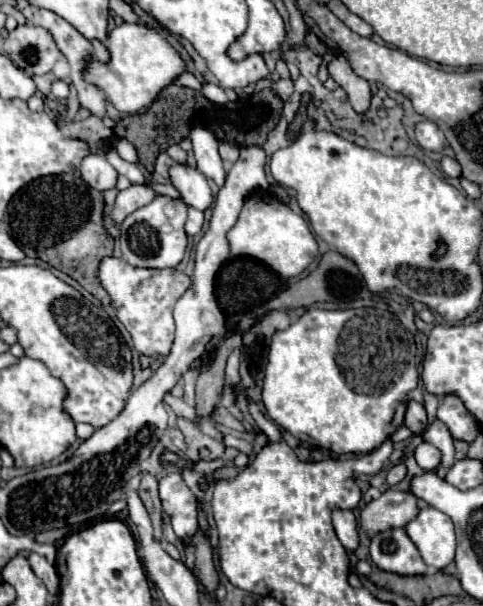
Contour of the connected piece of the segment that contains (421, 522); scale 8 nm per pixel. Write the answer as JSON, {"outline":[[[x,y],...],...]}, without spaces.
{"outline":[[[423,508],[415,520],[405,526],[405,532],[419,548],[423,562],[435,570],[443,570],[455,558],[455,530],[447,514]]]}

